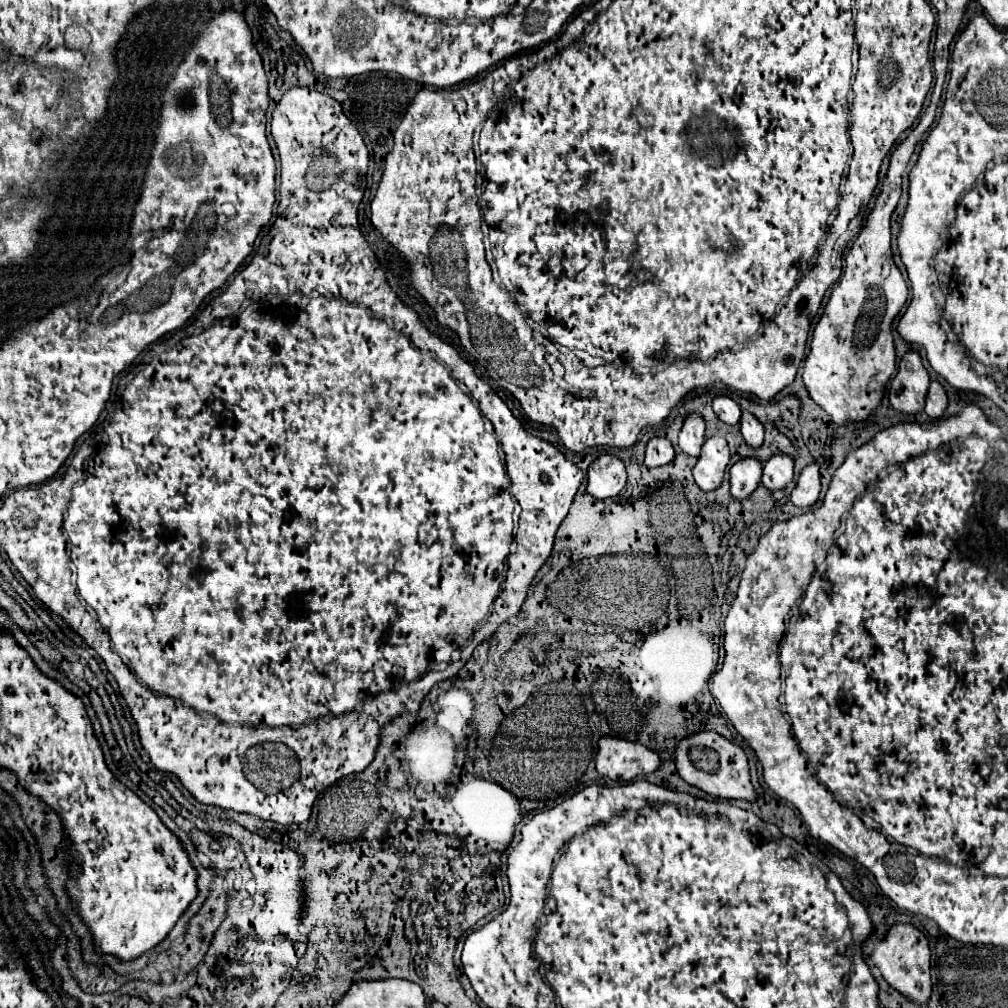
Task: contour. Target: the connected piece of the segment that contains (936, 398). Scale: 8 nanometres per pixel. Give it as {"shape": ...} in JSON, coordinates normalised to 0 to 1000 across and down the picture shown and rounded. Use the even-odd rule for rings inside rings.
{"shape":[[[925,379],[925,381],[923,381],[923,387],[921,387],[921,393],[919,393],[919,411],[921,411],[925,417],[935,415],[938,403],[940,403],[938,387],[937,387],[931,379]]]}

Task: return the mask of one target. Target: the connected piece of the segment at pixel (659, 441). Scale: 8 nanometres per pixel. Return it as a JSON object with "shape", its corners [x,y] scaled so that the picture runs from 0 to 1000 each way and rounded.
{"shape":[[[647,435],[641,442],[641,454],[639,460],[643,464],[651,464],[651,462],[661,462],[663,458],[669,456],[669,444],[665,440],[663,435]]]}

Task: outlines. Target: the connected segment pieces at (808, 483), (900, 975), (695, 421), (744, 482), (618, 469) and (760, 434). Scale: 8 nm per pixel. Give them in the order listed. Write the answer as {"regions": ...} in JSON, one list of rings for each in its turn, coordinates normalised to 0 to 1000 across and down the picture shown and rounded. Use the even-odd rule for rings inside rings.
{"regions":[[[[806,458],[804,462],[800,462],[794,472],[792,472],[792,480],[784,490],[784,496],[788,502],[792,504],[806,504],[813,492],[813,466],[812,460]]],[[[885,917],[875,933],[861,933],[863,950],[873,960],[883,978],[895,984],[899,990],[919,996],[923,990],[923,940],[919,929],[905,917]]],[[[685,411],[675,429],[675,446],[685,452],[694,452],[694,444],[698,440],[698,417],[694,411]]],[[[738,454],[724,464],[724,492],[738,496],[752,484],[756,472],[756,458],[750,454]]],[[[597,450],[583,464],[583,488],[589,494],[607,494],[621,480],[621,464],[613,452]]],[[[736,409],[734,423],[736,423],[736,433],[740,442],[752,444],[758,438],[758,423],[750,417],[750,413],[746,413],[744,409]]]]}

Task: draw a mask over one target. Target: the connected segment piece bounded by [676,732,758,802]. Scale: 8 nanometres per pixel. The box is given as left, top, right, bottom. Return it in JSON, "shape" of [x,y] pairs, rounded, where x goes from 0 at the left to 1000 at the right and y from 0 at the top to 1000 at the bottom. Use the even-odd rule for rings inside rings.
{"shape":[[[692,726],[692,728],[687,728],[681,734],[677,734],[673,738],[673,742],[671,742],[671,762],[673,762],[673,768],[677,770],[677,774],[681,774],[683,778],[698,784],[700,788],[704,788],[708,792],[722,792],[722,794],[728,792],[728,794],[742,794],[742,796],[748,796],[752,792],[750,790],[750,784],[744,778],[744,762],[742,762],[742,752],[740,752],[738,744],[734,740],[722,736],[720,732],[716,732],[710,726]],[[692,740],[706,742],[706,744],[712,746],[712,750],[714,750],[714,764],[712,764],[712,768],[696,766],[696,764],[692,764],[687,758],[685,744],[687,742],[692,742]]]}

